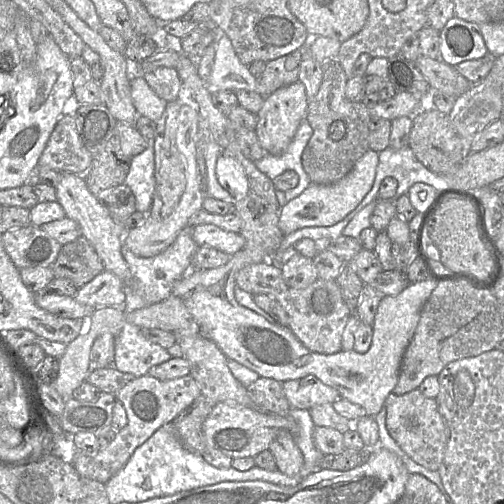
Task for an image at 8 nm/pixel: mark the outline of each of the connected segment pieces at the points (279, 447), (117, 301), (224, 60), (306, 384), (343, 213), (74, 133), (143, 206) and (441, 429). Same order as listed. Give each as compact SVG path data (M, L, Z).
M279 431L271 442L269 449L274 455L280 472L289 477L300 474L304 465L304 456L289 431Z
M103 270L90 282L78 289L74 296L81 304L92 308L122 306L126 300L124 283L115 274Z
M221 31L216 43L215 59L211 74L206 81L206 86L211 93L220 90L246 90L257 91L258 80L250 73L248 66L241 63L228 36Z
M313 375L304 378L286 380L283 382L283 390L291 409L307 409L330 403L340 397L339 392L317 379Z
M369 149L342 179L331 184L311 183L298 197L281 207L279 228L284 237L303 227L332 226L343 220L363 200L373 186L378 152Z
M65 112L57 121L39 158L39 167L49 167L58 172L84 175L90 168L93 155L82 144L75 117Z
M153 140L148 147L131 158L130 168L124 180L135 196L136 211L146 213L151 208L155 191L155 162Z
M417 388L402 395L391 392L386 400L386 427L390 436L416 463L437 471L449 440L449 428L438 410L435 398L424 396Z

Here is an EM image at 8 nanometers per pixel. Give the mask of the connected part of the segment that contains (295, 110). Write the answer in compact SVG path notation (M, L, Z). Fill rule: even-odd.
M300 81L284 86L264 98L263 106L256 115L255 132L266 154L280 156L286 153L300 124L305 119L308 100L306 88Z

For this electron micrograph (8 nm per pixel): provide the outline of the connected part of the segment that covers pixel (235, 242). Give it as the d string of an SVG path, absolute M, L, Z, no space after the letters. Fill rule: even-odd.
M213 224L193 226L192 238L198 246L210 246L230 256L242 250L245 245L245 239L240 233L225 231Z

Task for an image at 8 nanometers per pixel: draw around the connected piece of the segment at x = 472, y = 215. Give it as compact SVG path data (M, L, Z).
M454 193L444 195L423 229L423 249L430 261L436 260L451 271L468 272L482 281L489 280L493 261L479 234L479 217L480 206L475 200Z

